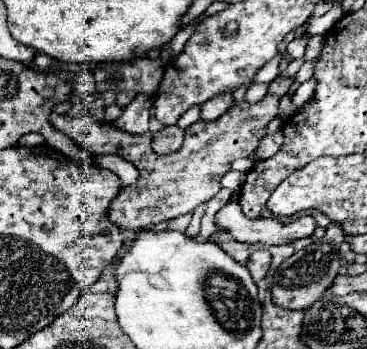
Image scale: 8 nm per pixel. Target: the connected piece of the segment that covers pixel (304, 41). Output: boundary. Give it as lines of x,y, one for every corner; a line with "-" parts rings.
300,35
300,37
292,39
292,41
288,43
288,49
286,49
286,51
288,51
288,59
280,63
280,69
286,69
286,65
288,65
288,61
290,61
290,59
298,59
298,57
302,57
310,39
312,39
312,35
308,35
308,37

